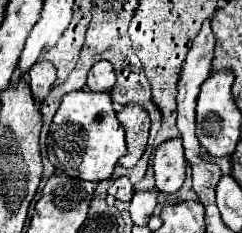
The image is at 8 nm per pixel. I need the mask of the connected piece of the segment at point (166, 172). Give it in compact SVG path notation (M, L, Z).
M172 138L162 142L154 152L156 188L166 194L178 192L184 182L184 170L186 170L186 158L182 140Z

